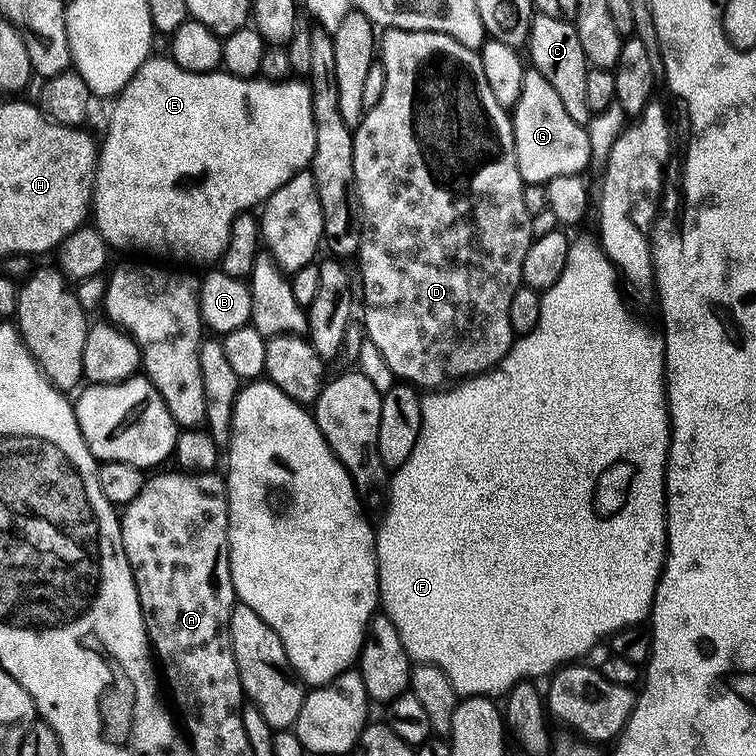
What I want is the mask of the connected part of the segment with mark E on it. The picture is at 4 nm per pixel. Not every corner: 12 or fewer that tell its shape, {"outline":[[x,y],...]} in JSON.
{"outline":[[149,58],[96,172],[109,249],[216,266],[316,153],[299,78]]}

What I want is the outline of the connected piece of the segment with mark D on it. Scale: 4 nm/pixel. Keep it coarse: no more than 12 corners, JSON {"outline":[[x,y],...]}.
{"outline":[[389,28],[354,132],[364,328],[512,352],[534,217],[479,52]]}

